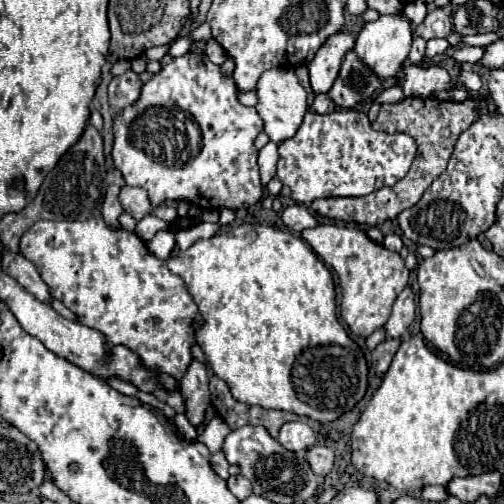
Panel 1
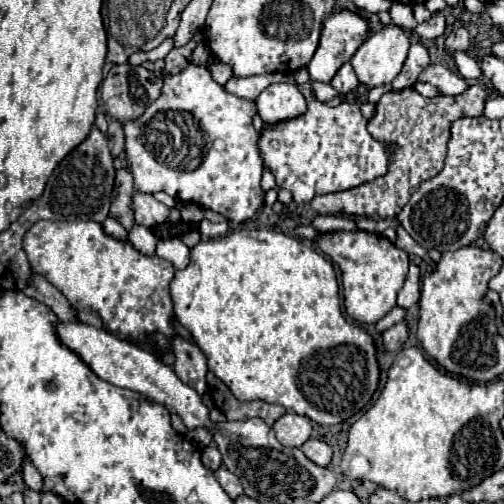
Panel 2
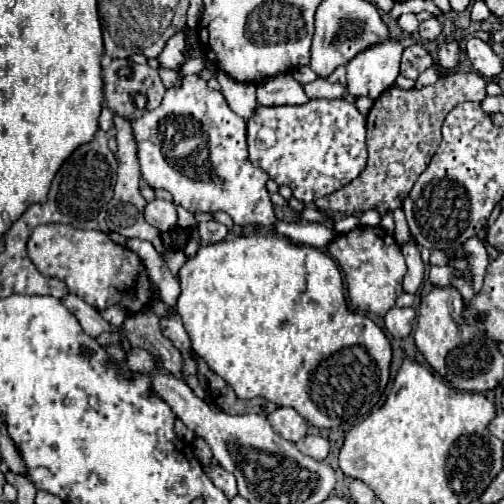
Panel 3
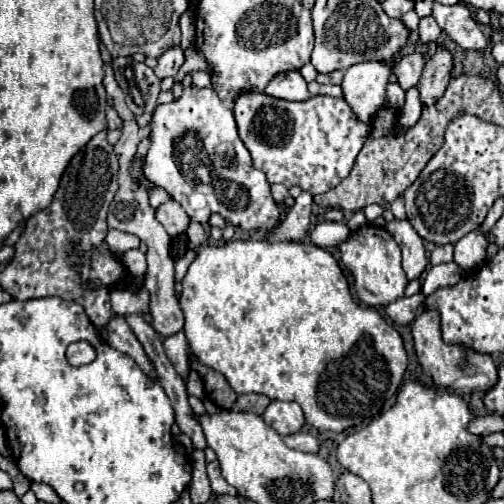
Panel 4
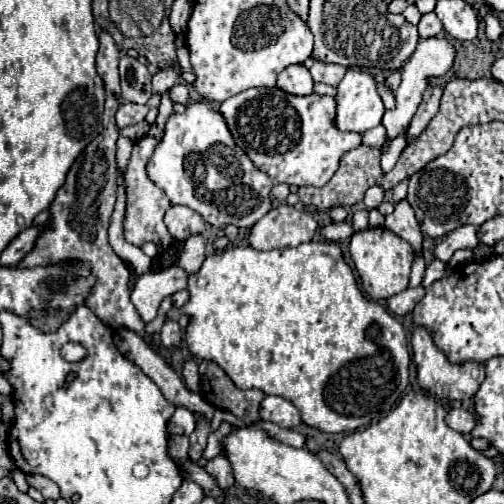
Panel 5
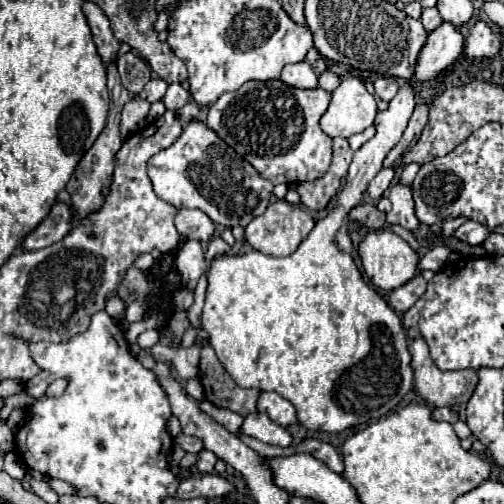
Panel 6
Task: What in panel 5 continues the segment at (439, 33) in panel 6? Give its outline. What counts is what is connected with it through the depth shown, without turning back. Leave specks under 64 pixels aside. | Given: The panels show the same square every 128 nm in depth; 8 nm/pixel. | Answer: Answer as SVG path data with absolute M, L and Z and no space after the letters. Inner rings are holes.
M432 36L432 38L428 38L428 40L420 40L420 42L418 42L418 46L416 46L412 58L410 58L410 60L404 64L404 68L400 70L400 72L402 72L402 82L400 82L400 88L396 90L396 108L394 108L394 110L386 110L386 114L384 114L384 118L382 118L382 126L386 128L386 142L382 144L380 152L386 152L388 146L390 146L390 142L392 142L396 136L404 134L404 130L408 128L408 124L410 124L410 120L412 120L416 108L420 106L422 94L424 94L424 90L428 88L428 82L430 82L432 78L444 76L444 74L452 68L454 56L456 56L456 48L454 48L454 44L452 44L448 38L444 38L444 36ZM312 240L294 248L284 248L284 250L270 250L270 252L260 252L250 246L246 248L226 248L218 250L210 256L206 256L202 268L188 278L188 292L190 292L190 302L182 308L171 308L166 318L178 321L181 315L190 314L190 326L186 328L186 344L192 352L194 358L200 360L212 360L216 362L228 376L230 380L240 388L240 390L250 390L258 388L264 394L274 394L290 400L302 414L302 422L318 428L322 432L352 432L360 426L368 426L380 418L384 418L400 400L402 392L408 386L408 366L410 366L410 354L408 354L408 340L402 324L378 302L366 300L362 290L358 288L358 282L354 278L352 268L346 264L342 248L338 242L328 242L328 240Z

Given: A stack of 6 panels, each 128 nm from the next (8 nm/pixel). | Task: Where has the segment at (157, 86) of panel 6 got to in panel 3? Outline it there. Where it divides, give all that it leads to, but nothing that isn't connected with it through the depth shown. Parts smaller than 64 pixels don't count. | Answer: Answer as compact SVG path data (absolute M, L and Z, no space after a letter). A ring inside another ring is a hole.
M184 30L178 32L176 36L172 36L168 40L168 44L164 46L162 54L158 56L158 62L162 68L168 68L168 70L180 70L180 66L188 60L186 56L186 44L184 44Z

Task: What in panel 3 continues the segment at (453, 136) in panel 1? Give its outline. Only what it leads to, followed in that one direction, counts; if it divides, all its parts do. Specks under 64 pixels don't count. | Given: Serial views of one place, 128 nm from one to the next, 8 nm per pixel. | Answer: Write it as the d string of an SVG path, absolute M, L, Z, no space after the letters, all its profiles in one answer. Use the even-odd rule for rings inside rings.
M454 72L448 74L444 78L440 78L436 84L426 86L422 90L400 90L396 86L392 86L390 90L386 90L372 106L372 110L368 112L368 138L366 138L366 148L368 148L368 164L364 168L364 172L360 172L360 176L356 180L352 180L350 184L346 184L344 188L316 200L316 208L324 210L324 212L340 212L346 216L360 216L366 210L378 210L380 214L392 212L396 208L402 206L402 200L408 196L408 192L412 190L414 182L418 180L418 176L426 170L426 166L430 164L430 158L434 156L434 152L438 150L438 144L442 140L440 128L442 122L446 118L446 114L458 106L460 102L472 100L472 102L482 102L486 98L486 82L480 74L476 72Z

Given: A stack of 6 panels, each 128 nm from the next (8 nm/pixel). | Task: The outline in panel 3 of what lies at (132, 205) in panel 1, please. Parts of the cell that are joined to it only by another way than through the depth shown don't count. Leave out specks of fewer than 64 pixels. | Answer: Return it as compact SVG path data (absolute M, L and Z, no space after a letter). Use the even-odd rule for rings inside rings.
M158 198L148 202L148 206L146 206L146 220L152 226L160 228L162 232L172 230L176 226L176 220L178 220L176 204L168 202L168 200L158 200Z

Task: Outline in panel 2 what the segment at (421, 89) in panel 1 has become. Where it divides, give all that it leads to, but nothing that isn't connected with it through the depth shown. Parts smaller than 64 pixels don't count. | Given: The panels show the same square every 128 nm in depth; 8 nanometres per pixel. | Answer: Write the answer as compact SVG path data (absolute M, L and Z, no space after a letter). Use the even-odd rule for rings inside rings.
M430 64L418 78L420 82L430 82L432 86L436 86L442 94L448 96L456 96L460 92L464 92L468 88L466 80L460 78L458 74L454 74L452 70L448 70L442 64Z

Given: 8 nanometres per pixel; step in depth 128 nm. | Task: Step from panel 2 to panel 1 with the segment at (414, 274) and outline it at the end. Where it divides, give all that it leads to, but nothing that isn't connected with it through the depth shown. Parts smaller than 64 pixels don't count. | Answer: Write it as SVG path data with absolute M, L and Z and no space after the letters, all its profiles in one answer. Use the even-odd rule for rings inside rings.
M406 286L400 296L396 298L394 306L392 306L392 316L386 322L386 330L388 336L392 338L400 338L402 332L412 324L414 320L414 312L416 312L416 304L414 304L414 292L410 286Z

